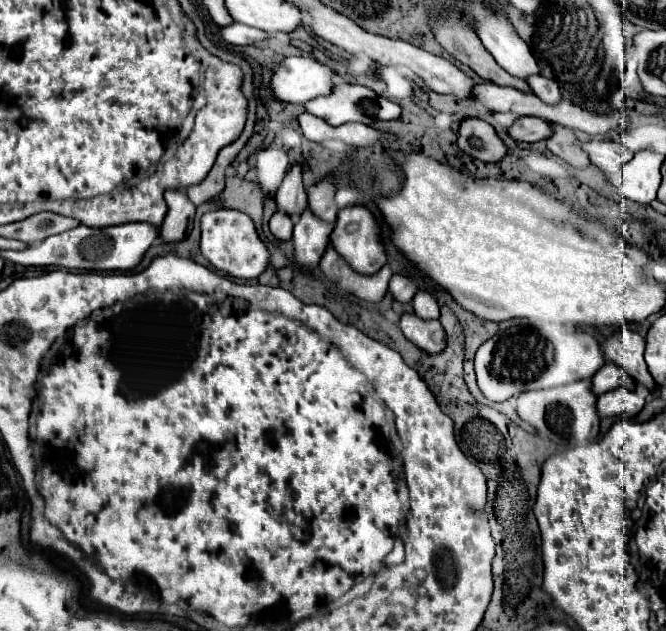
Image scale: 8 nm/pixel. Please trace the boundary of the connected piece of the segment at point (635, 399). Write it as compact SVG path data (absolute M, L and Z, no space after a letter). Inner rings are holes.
M617 387L615 391L597 397L597 411L601 417L635 417L643 409L643 403L645 399L639 393L629 391L627 387Z

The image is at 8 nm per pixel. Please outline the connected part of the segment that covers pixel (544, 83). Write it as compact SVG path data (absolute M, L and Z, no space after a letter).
M531 75L527 79L529 87L533 89L533 93L543 101L543 103L559 103L561 101L561 93L559 93L559 87L553 79L545 79L543 75Z

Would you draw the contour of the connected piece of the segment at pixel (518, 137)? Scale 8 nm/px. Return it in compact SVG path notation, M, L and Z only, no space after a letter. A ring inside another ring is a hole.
M519 117L511 127L509 135L515 141L525 141L525 143L535 143L541 139L547 139L551 135L549 123L539 117Z

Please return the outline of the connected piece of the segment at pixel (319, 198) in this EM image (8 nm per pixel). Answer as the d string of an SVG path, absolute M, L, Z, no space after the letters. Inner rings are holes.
M323 179L321 183L307 189L309 209L311 211L315 209L313 215L317 215L321 221L335 223L335 219L337 219L337 207L333 201L333 195L335 195L335 187L331 185L329 179Z

